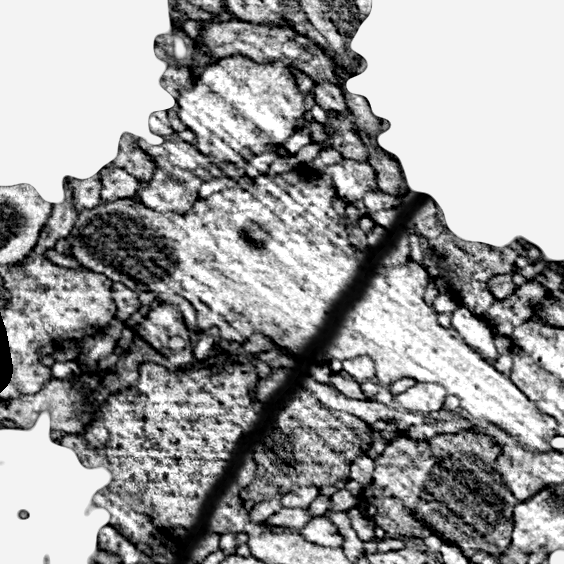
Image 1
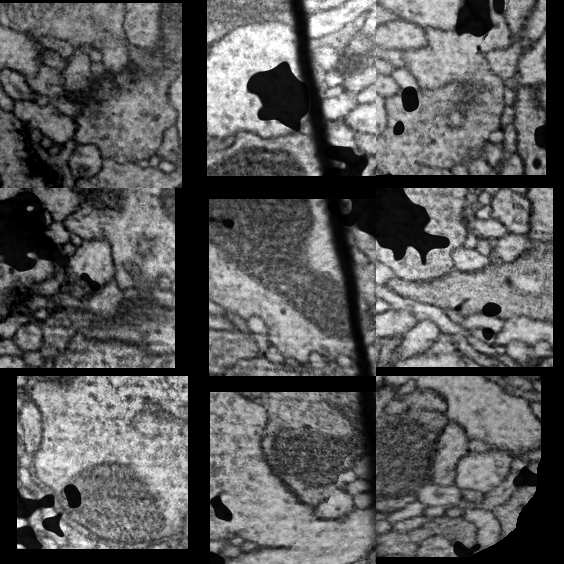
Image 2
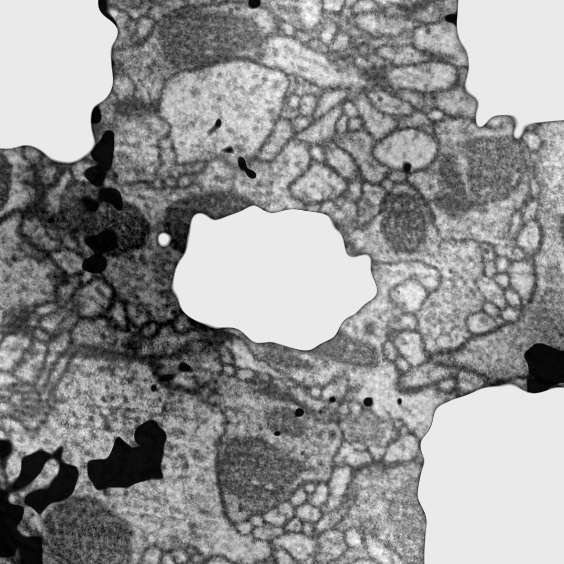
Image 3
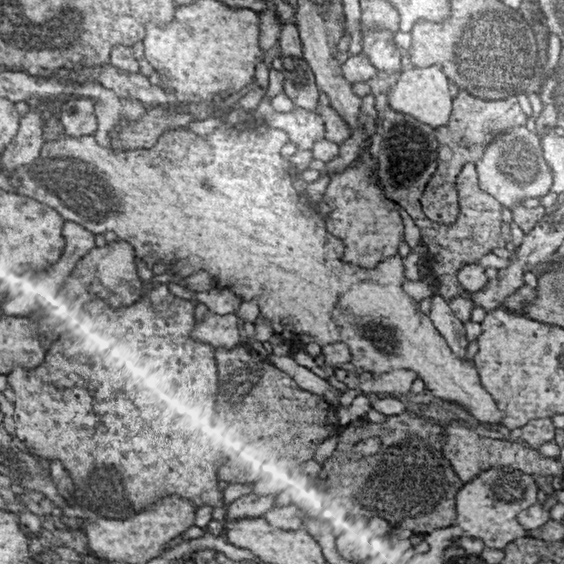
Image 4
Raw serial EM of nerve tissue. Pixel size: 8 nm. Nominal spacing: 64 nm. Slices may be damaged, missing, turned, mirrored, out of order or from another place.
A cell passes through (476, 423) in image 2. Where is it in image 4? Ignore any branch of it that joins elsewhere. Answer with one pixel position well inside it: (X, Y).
(224, 203)

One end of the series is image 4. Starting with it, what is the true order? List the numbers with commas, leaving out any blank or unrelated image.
4, 1, 3, 2

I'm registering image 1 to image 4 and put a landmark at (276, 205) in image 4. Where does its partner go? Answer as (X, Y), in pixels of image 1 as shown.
(334, 260)

